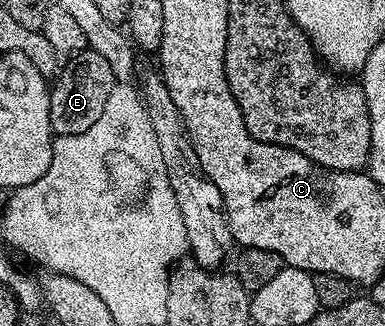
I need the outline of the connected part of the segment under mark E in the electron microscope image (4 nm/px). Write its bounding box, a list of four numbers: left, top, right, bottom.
[50,48,115,135]

